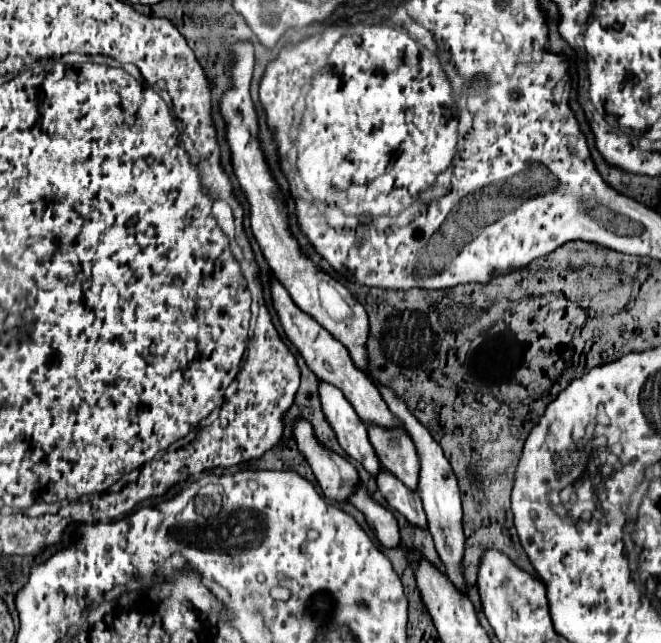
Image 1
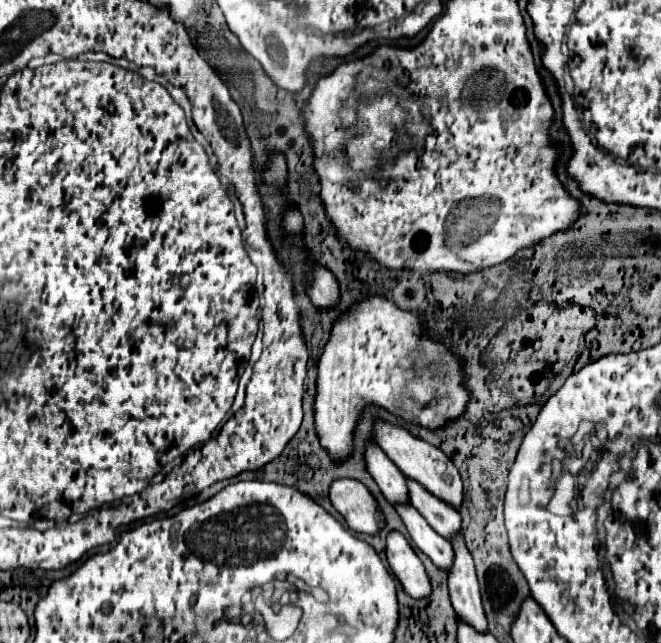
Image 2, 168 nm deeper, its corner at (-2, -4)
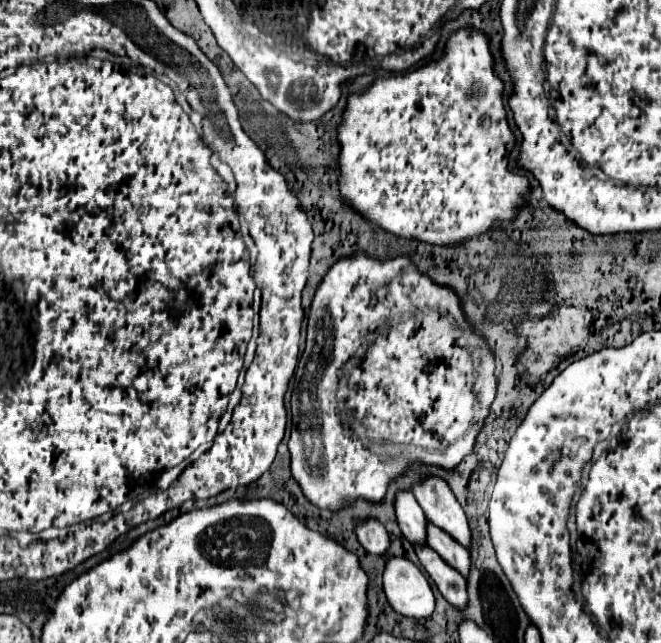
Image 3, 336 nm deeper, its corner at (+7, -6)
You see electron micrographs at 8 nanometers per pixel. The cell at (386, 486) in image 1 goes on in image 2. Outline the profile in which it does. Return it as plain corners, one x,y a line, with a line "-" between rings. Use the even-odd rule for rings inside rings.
395,503
393,505
399,517
403,519
411,539
415,545
439,567
439,569
449,569
451,567
451,545
447,539
443,539
431,525
417,513
413,505
407,503

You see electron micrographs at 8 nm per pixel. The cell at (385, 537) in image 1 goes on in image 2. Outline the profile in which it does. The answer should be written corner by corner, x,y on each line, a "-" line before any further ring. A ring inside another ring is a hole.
389,531
385,551
387,551
389,567
395,573
395,577
401,581
403,589
415,599
427,597
431,593
431,585
425,567
421,565
413,547
399,531

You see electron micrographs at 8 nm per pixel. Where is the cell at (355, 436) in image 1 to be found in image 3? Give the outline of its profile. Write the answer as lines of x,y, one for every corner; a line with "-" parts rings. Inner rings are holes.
398,493
396,497
396,517
404,537
410,543
426,545
426,515
416,503
412,493

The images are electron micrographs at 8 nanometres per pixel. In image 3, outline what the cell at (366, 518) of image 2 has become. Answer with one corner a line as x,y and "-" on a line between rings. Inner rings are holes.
366,521
362,525
356,525
356,535
360,545
372,553
372,555
386,555
388,547
390,547
390,537
388,531
384,529
384,525
380,521

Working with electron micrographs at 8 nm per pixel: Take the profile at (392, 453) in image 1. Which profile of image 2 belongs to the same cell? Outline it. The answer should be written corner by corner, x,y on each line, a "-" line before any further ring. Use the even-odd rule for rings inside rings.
407,479
407,493
409,493
409,501
411,505
425,517
425,521
437,529
439,535
443,535
445,539
451,537
451,533
455,533
455,529
461,527
461,515
459,511
455,511
451,505
447,505
445,501
441,501
439,497
435,497
433,493
429,493
423,485
419,485
413,479

